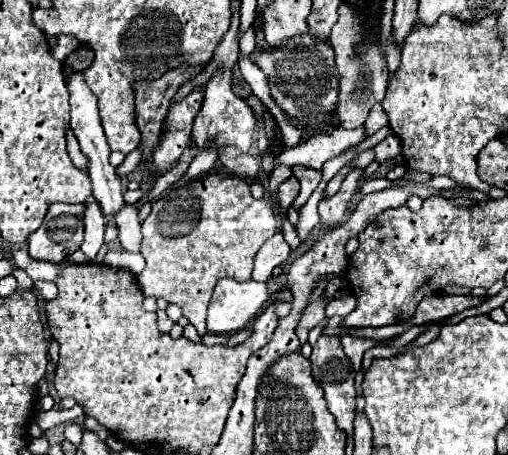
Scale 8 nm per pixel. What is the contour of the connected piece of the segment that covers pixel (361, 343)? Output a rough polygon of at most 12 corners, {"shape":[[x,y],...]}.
{"shape":[[345,335],[345,355],[353,369],[361,369],[363,353],[381,341]]}

